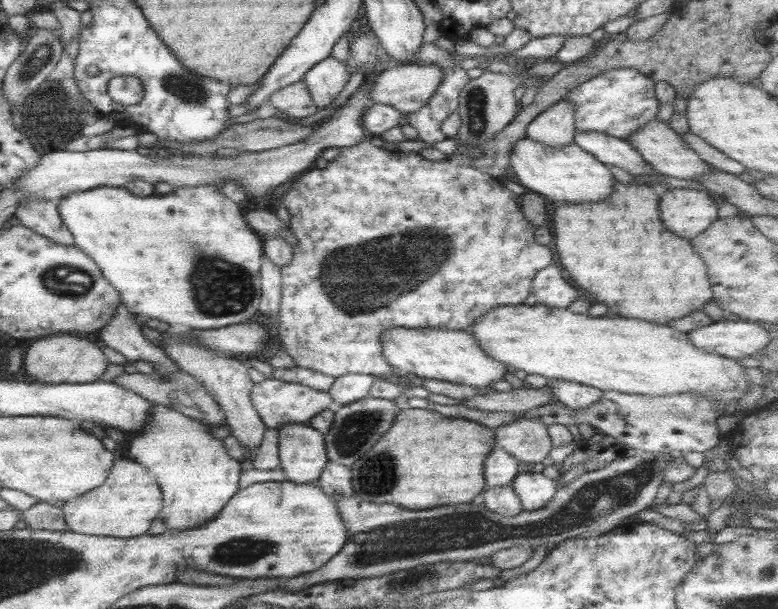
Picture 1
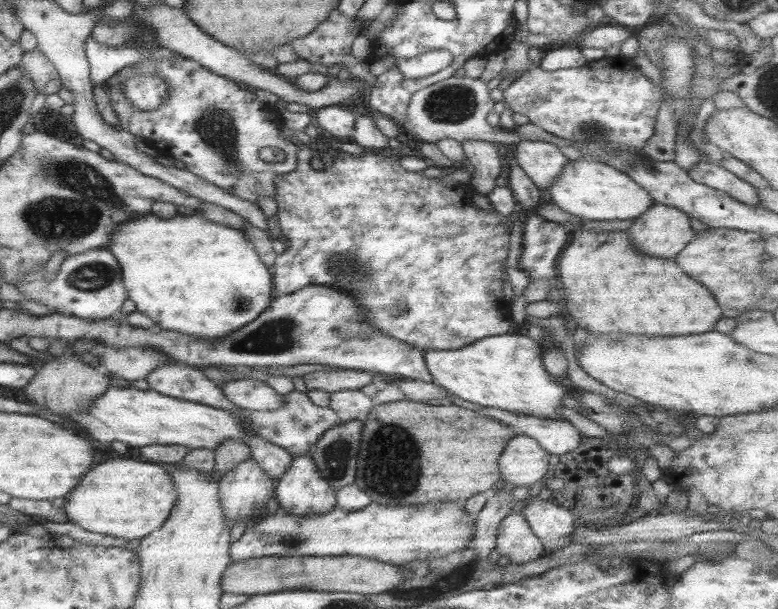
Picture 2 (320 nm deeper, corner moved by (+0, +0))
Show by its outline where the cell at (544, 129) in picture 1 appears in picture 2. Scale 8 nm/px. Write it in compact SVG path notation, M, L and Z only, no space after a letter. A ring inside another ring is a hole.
M521 141L514 147L516 163L539 190L549 188L569 161L557 146L548 142Z

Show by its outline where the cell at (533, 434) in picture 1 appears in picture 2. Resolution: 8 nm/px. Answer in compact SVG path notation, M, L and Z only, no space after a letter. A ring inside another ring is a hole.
M514 435L507 441L497 465L500 479L511 487L530 487L550 474L547 452L525 435Z

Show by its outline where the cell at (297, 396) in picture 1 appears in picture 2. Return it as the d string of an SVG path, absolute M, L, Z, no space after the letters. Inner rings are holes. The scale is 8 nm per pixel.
M256 380L228 381L221 387L222 393L233 406L245 410L270 411L282 403L281 395L275 393L265 382Z

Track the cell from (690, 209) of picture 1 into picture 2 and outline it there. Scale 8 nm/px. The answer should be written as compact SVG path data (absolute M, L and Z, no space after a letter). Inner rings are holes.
M654 203L645 212L635 217L625 231L631 247L636 252L651 258L671 258L681 251L693 238L690 218L684 212L661 203Z

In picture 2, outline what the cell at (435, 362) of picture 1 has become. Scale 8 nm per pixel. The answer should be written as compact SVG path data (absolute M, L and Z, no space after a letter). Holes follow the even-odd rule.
M505 333L482 338L457 350L426 350L424 363L433 384L465 402L511 414L557 420L561 400L574 391L545 372L542 351L540 341L525 333Z

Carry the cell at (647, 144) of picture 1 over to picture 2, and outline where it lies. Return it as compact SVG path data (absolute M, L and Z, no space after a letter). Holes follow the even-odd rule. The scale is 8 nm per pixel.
M698 162L687 174L693 182L730 196L745 206L759 206L756 188L715 162Z

